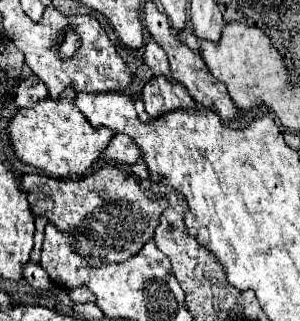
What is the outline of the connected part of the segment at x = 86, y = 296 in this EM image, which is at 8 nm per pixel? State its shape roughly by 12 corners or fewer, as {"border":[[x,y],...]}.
{"border":[[86,287],[70,289],[68,295],[74,303],[96,301]]}

